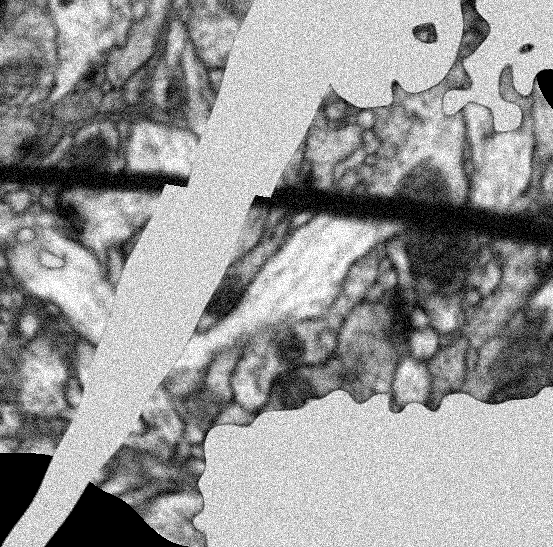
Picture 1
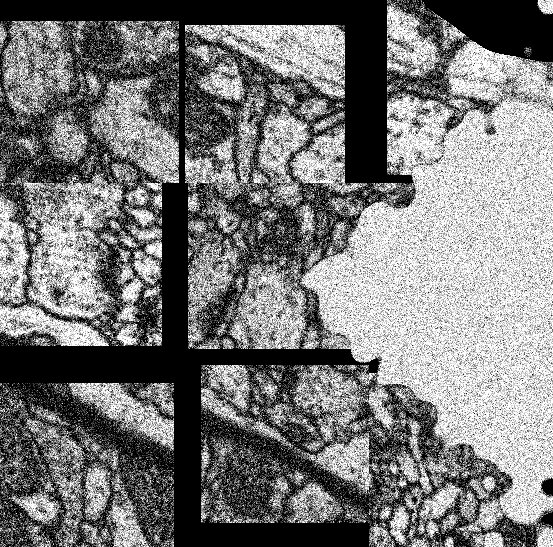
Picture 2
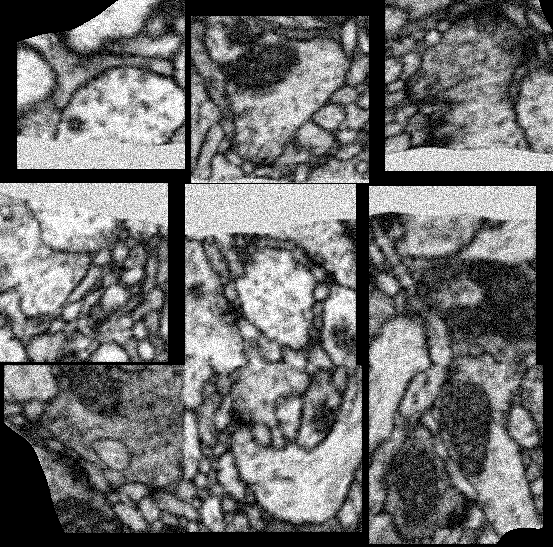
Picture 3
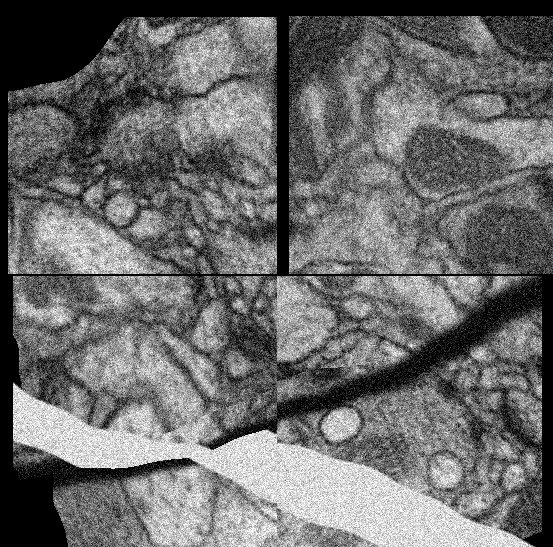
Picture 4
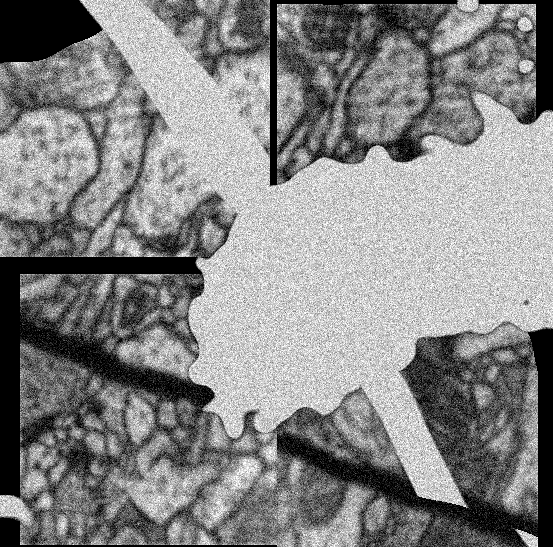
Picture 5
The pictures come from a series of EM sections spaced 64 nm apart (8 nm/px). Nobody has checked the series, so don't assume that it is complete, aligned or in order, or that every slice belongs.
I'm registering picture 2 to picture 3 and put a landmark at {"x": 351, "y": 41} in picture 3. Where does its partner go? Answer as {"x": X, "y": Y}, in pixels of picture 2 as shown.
{"x": 97, "y": 99}

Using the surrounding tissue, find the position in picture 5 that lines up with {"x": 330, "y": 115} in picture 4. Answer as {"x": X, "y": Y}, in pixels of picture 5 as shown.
{"x": 352, "y": 414}

